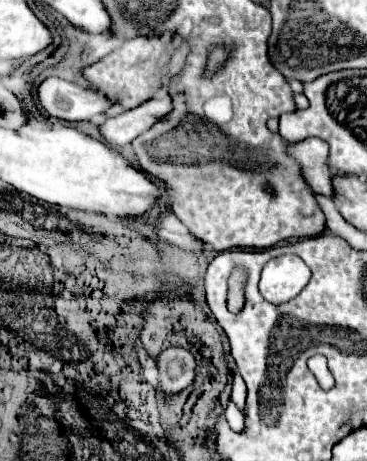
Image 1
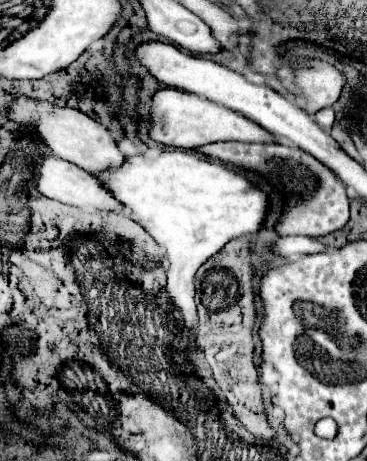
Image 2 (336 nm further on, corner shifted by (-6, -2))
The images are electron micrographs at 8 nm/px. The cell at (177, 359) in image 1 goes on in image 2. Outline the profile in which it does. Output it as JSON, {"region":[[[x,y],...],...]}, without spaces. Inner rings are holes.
{"region":[[[182,149],[164,151],[160,155],[126,157],[120,167],[112,167],[112,171],[96,171],[92,175],[96,175],[96,179],[100,179],[112,195],[116,195],[118,203],[124,203],[136,223],[144,227],[160,247],[166,249],[170,261],[166,295],[170,305],[180,313],[184,329],[190,337],[190,343],[176,351],[176,355],[180,355],[182,361],[190,361],[190,355],[198,351],[194,273],[204,259],[220,251],[224,243],[260,229],[266,215],[268,197],[250,185],[244,175],[228,169],[224,163],[208,161]]]}

